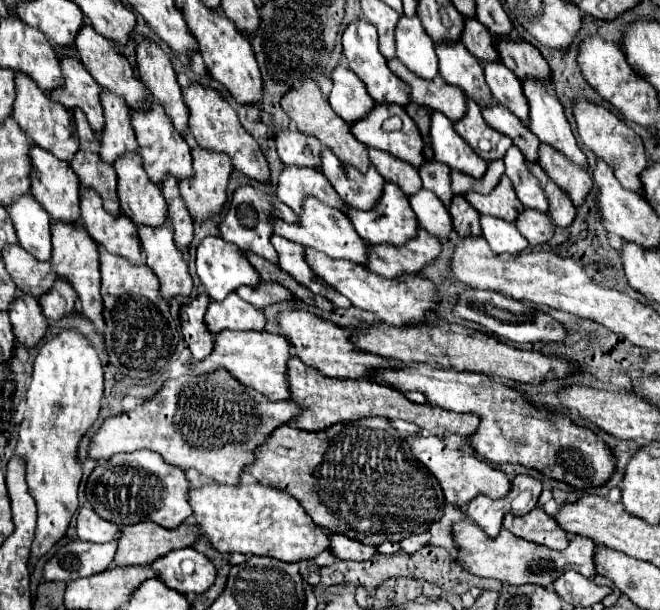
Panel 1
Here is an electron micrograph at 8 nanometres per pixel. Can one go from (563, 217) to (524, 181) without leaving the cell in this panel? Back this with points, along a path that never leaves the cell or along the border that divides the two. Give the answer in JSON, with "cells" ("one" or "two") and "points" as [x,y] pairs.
{"cells":"two","points":[[525,160],[528,169],[531,169],[531,172],[540,182],[541,188],[544,188],[544,193],[549,203],[548,215]]}

